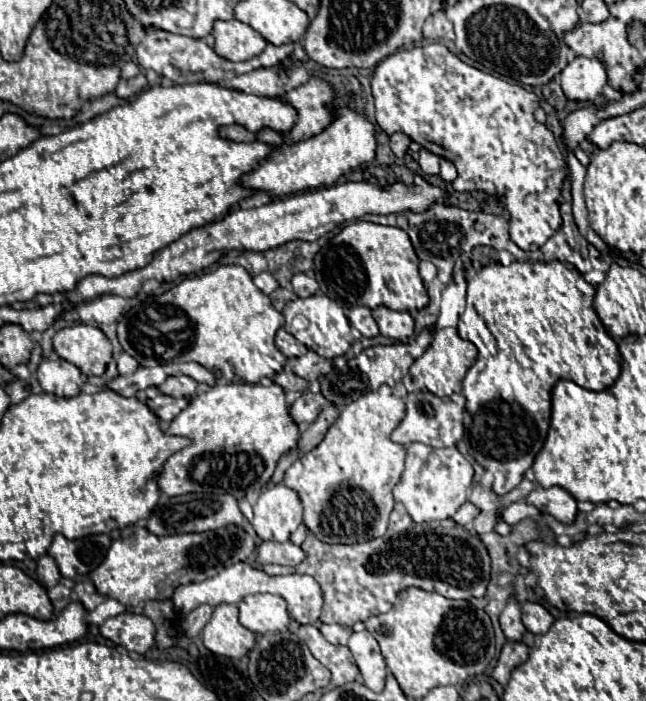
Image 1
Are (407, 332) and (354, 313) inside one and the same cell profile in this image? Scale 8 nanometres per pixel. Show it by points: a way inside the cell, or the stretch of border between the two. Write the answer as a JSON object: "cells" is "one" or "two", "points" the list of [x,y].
{"cells":"two","points":[[372,310],[372,315],[374,316],[376,323],[378,324],[380,334]]}

